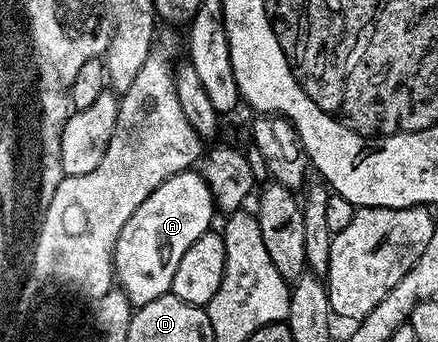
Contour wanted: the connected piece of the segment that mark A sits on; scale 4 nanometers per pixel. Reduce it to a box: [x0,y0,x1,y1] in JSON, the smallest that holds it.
[112,170,213,306]

